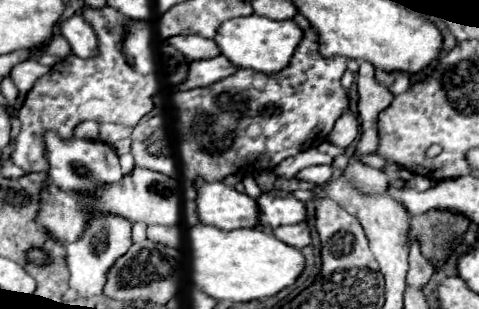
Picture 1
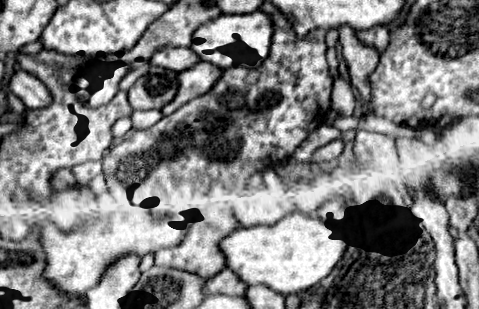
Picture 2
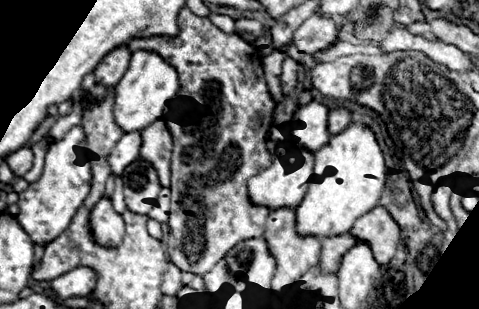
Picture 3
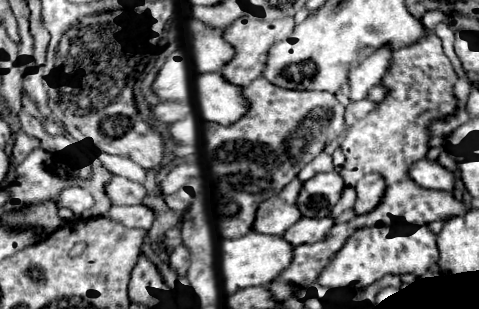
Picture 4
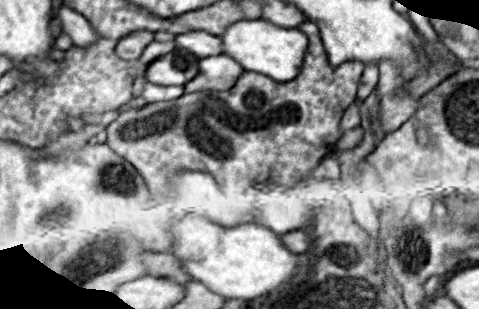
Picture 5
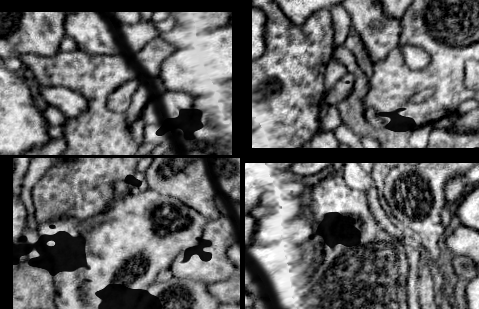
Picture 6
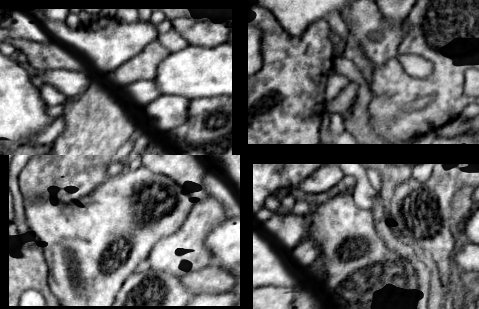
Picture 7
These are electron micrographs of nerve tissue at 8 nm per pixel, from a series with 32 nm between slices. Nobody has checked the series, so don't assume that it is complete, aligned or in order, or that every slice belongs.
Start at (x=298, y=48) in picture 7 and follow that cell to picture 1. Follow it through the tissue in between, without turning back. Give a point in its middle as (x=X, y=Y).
(x=243, y=125)

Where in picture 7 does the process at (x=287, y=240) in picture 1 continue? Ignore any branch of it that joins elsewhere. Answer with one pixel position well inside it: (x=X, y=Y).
(x=305, y=254)

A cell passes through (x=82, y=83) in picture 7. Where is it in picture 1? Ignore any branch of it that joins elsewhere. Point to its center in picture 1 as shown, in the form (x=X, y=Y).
(x=84, y=44)

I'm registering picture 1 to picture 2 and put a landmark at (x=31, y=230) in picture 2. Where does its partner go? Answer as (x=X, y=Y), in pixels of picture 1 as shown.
(x=27, y=176)

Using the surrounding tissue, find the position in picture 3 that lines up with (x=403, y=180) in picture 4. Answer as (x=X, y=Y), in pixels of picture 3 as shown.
(x=93, y=257)

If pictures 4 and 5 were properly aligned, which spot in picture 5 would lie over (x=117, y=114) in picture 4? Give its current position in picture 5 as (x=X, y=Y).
(x=338, y=264)

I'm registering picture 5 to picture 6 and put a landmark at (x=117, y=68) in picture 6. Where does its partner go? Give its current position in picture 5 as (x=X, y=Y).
(x=138, y=17)

